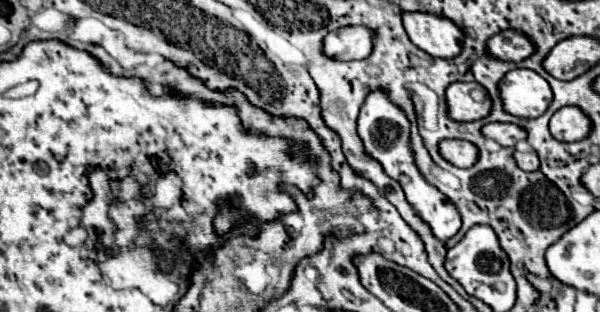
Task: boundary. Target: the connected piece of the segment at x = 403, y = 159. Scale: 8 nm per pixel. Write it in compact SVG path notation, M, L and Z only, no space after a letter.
M372 90L366 96L358 116L358 134L364 140L366 154L376 158L384 166L386 174L402 184L408 202L430 224L432 234L442 242L450 240L462 226L462 218L458 218L458 208L420 174L410 146L410 120L400 106L390 102L390 96L384 90Z

